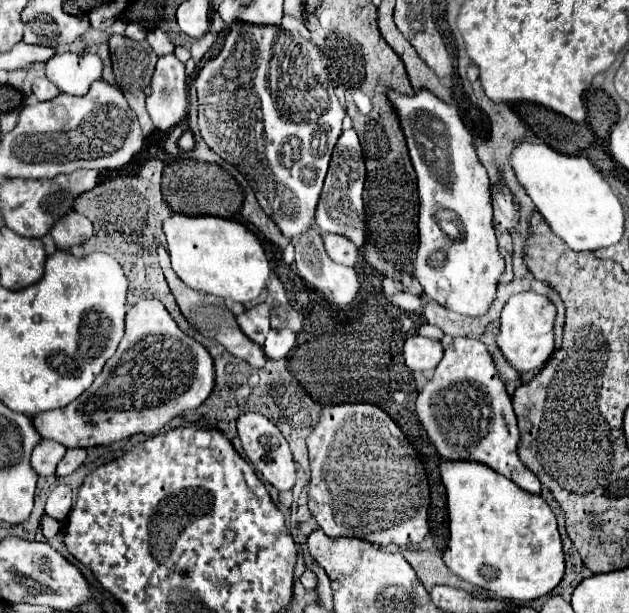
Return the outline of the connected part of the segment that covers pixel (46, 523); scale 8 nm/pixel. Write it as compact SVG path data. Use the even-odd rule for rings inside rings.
M45 513L43 514L41 519L41 530L44 530L44 536L46 536L46 538L52 538L56 532L59 532L59 528L59 521L49 517Z

